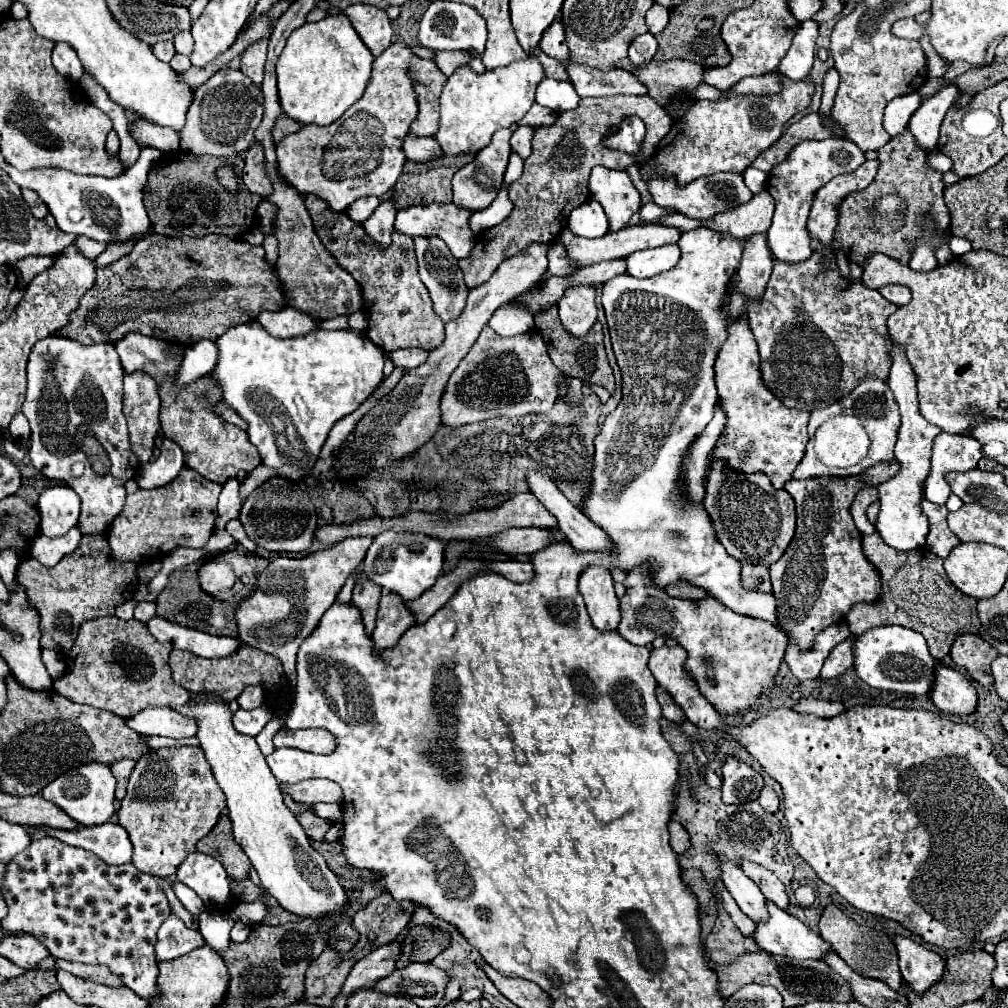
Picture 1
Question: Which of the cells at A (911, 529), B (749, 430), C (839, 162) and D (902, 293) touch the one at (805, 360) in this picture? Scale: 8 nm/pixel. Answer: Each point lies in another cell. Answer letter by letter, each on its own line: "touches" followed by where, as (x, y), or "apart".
A: touches (891, 362)
B: touches (760, 372)
C: touches (821, 187)
D: touches (887, 299)

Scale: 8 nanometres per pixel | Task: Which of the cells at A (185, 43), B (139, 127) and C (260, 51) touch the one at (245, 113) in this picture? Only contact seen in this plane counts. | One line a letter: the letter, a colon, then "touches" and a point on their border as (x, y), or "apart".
A: apart
B: touches (179, 141)
C: touches (249, 78)

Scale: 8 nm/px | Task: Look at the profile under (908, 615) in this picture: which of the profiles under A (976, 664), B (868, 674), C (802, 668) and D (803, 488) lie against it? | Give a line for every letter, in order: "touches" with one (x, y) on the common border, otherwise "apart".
A: touches (960, 635)
B: touches (910, 629)
C: touches (848, 627)
D: touches (880, 581)

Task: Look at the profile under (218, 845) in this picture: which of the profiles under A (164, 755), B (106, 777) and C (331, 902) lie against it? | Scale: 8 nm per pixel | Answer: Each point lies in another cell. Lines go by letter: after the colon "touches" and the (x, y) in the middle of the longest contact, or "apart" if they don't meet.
A: touches (209, 831)
B: apart
C: touches (234, 838)

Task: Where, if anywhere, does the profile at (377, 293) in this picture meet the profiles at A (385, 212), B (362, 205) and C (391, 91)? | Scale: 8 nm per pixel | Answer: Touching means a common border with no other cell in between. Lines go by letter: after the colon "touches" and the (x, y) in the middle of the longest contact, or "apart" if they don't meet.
A: touches (375, 239)
B: touches (352, 218)
C: touches (325, 202)

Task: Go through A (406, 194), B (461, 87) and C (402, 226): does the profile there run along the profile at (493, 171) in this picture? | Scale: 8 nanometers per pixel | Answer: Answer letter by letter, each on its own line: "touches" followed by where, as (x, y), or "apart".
A: touches (455, 173)
B: touches (492, 138)
C: touches (461, 207)

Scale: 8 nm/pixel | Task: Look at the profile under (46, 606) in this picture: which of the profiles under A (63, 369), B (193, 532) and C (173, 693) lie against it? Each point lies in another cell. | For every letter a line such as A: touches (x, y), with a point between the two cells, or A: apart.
A: touches (95, 534)
B: touches (116, 558)
C: touches (80, 626)

